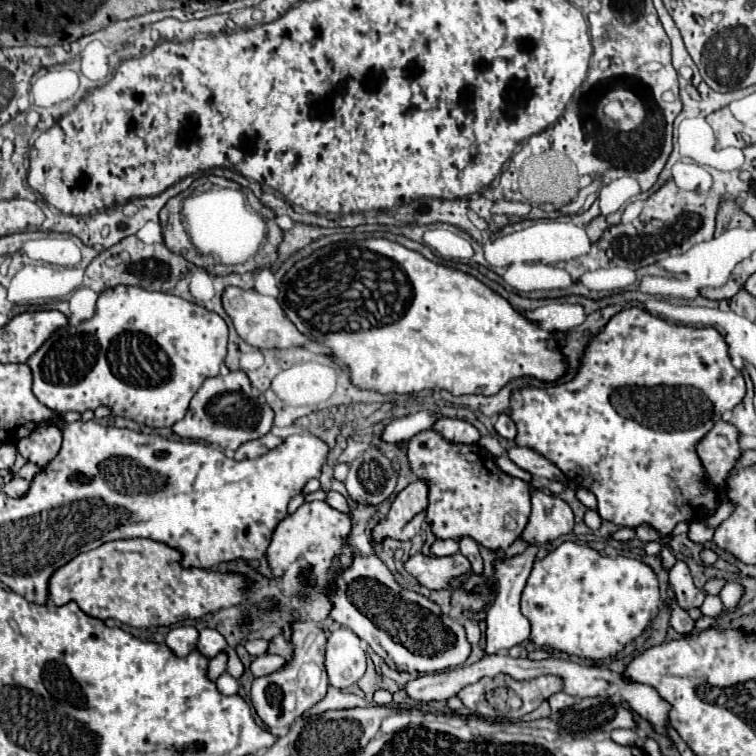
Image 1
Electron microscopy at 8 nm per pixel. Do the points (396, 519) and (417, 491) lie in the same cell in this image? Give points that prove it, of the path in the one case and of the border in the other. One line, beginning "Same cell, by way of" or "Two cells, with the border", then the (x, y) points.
Same cell, by way of (405, 505)

